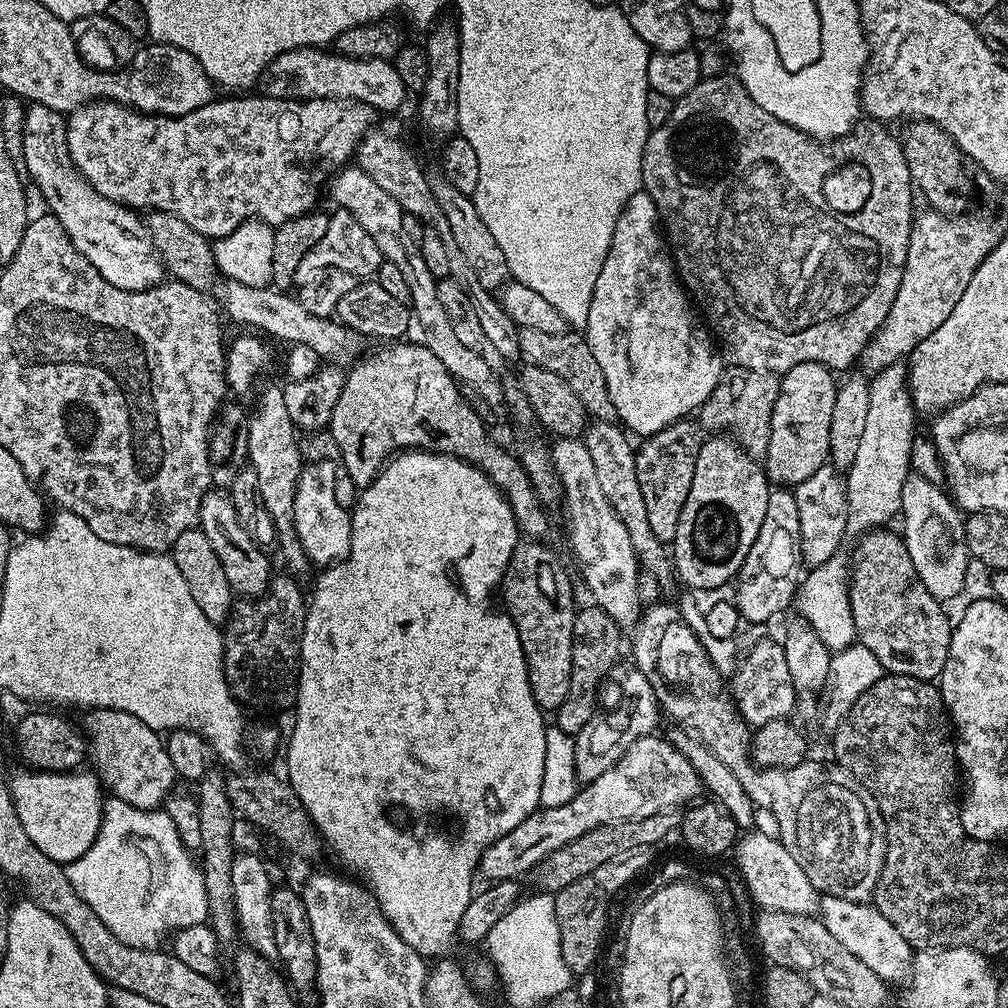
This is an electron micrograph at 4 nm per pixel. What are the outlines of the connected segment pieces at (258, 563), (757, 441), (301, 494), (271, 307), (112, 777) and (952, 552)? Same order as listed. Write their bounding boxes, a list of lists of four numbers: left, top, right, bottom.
[[198,490,274,598],[698,367,780,462],[292,460,352,566],[220,279,362,366],[82,708,178,810],[902,475,970,600]]

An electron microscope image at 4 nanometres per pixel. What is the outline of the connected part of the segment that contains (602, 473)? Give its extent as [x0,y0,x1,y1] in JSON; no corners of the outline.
[582,419,674,590]

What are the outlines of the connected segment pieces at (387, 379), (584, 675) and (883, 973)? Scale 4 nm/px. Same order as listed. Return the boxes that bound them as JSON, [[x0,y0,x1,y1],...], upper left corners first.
[[330,342,549,538],[554,606,622,738],[818,894,914,982]]

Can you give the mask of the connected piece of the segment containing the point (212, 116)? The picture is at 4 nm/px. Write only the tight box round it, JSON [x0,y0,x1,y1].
[67,94,374,238]

